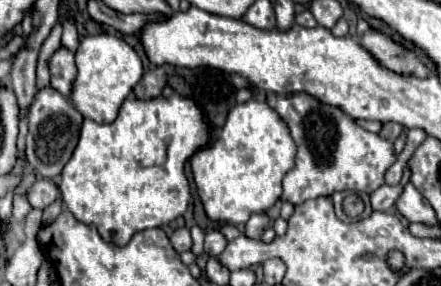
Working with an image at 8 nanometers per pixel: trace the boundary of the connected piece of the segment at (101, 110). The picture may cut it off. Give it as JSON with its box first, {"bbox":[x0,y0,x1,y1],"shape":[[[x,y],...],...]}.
{"bbox":[70,33,144,123],"shape":[[[106,33],[96,37],[84,37],[80,41],[76,65],[78,77],[70,93],[70,101],[84,117],[94,119],[96,123],[112,123],[118,117],[118,109],[144,73],[142,59],[138,57],[138,53],[124,39]]]}

